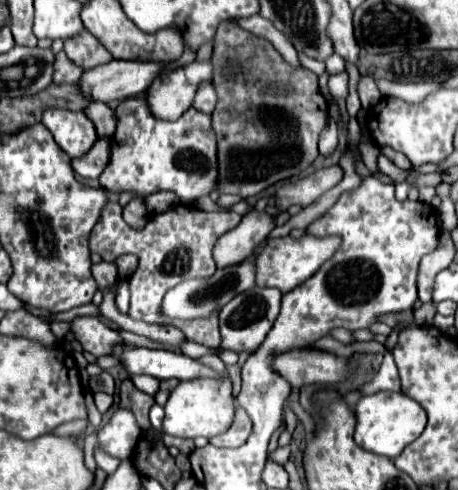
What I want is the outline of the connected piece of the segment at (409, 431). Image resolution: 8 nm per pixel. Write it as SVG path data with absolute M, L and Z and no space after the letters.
M377 392L373 396L363 396L357 406L357 428L355 428L355 442L379 456L397 458L405 446L409 446L427 424L427 412L403 392Z

